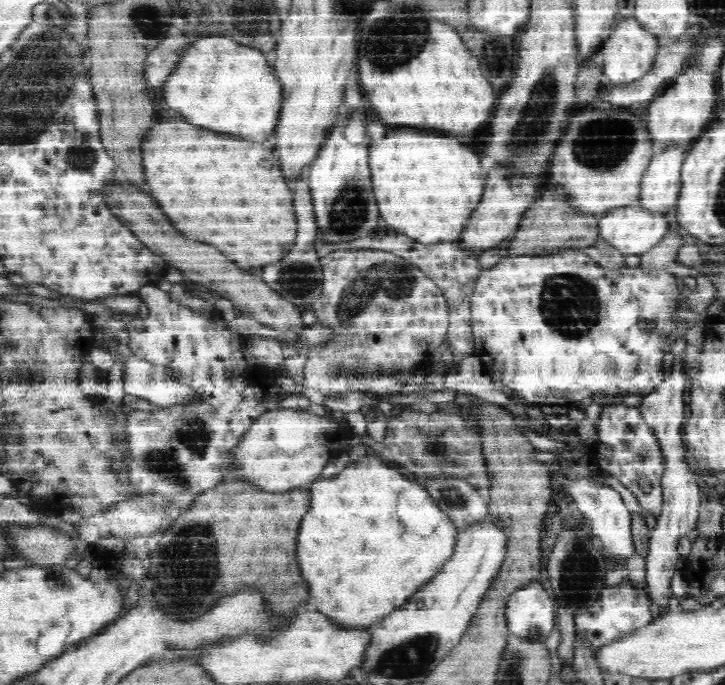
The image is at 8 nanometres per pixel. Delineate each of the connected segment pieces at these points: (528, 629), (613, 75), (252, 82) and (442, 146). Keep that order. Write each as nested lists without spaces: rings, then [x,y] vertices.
[[[534,580],[518,586],[504,606],[506,629],[520,638],[545,641],[555,624],[556,604]]]
[[[635,16],[613,23],[609,37],[600,48],[603,55],[603,75],[608,83],[631,82],[647,74],[648,69],[658,54],[658,34],[648,30]]]
[[[210,36],[198,40],[188,48],[187,54],[174,71],[164,82],[165,102],[171,113],[174,114],[174,110],[178,110],[188,122],[196,122],[198,126],[236,134],[256,142],[268,140],[270,134],[276,130],[283,110],[284,82],[280,80],[278,70],[268,64],[266,53],[262,50],[238,44],[224,36]]]
[[[402,128],[376,140],[370,158],[380,214],[390,226],[424,244],[462,236],[486,186],[482,158],[470,146],[454,136]]]

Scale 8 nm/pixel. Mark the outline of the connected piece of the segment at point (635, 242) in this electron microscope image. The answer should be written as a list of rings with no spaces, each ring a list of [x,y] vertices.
[[[644,202],[616,206],[600,218],[600,236],[610,240],[622,254],[644,254],[658,244],[668,232],[668,216],[660,210],[652,212]]]

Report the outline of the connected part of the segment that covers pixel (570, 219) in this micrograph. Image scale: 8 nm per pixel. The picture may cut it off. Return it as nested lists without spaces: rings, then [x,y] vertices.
[[[546,190],[540,200],[524,214],[524,222],[510,244],[510,252],[524,254],[524,250],[552,250],[552,246],[590,246],[598,240],[598,216],[582,214],[570,206],[568,194]]]

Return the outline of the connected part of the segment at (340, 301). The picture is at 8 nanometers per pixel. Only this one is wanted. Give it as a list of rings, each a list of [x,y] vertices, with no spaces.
[[[330,248],[330,252],[320,260],[324,268],[324,286],[321,297],[315,300],[312,308],[317,312],[320,323],[336,329],[337,337],[334,342],[330,341],[328,346],[311,348],[303,370],[303,385],[315,387],[324,395],[333,396],[349,389],[344,374],[348,374],[350,368],[365,368],[369,372],[377,372],[381,367],[382,371],[392,371],[396,368],[408,368],[420,358],[426,360],[437,356],[440,347],[446,342],[448,307],[442,289],[438,288],[425,272],[399,254],[378,248]]]

